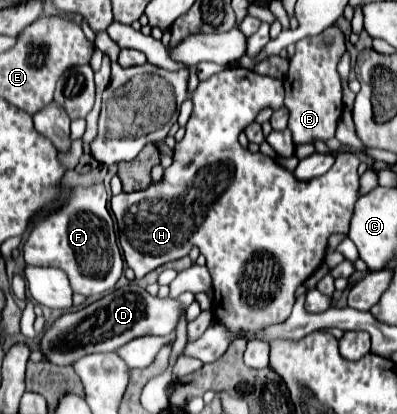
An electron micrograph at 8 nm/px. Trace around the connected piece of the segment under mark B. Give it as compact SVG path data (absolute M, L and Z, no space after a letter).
M335 25L325 29L321 35L305 37L295 43L295 55L285 77L285 107L289 109L289 131L293 133L295 145L329 141L335 137L337 121L343 111L337 63L345 49L345 37Z

